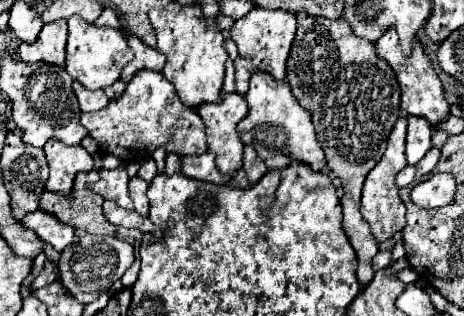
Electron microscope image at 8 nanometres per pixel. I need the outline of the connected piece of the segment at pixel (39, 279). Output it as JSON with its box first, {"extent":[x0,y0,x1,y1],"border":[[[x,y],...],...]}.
{"extent":[30,260,56,290],"border":[[[46,260],[44,270],[42,270],[42,272],[36,276],[36,280],[30,284],[30,290],[38,290],[38,288],[42,288],[42,286],[46,286],[46,284],[54,282],[54,280],[56,280],[54,266],[52,266],[52,262],[50,262],[50,260]]]}

